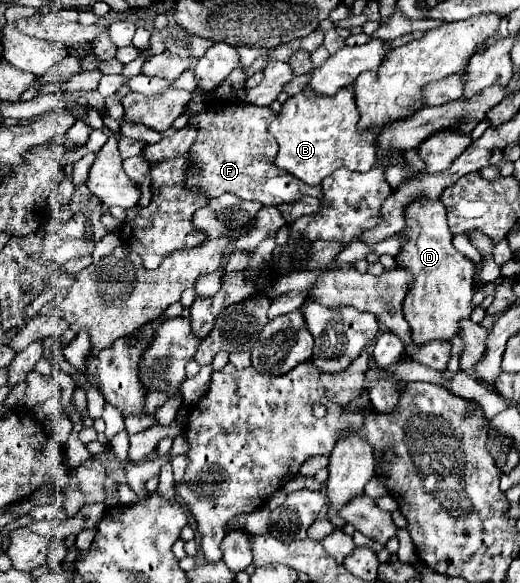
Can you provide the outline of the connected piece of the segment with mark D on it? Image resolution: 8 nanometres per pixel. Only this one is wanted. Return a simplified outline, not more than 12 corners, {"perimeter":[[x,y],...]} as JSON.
{"perimeter":[[440,201],[406,209],[396,263],[414,273],[414,345],[470,319],[474,265],[452,245]]}

